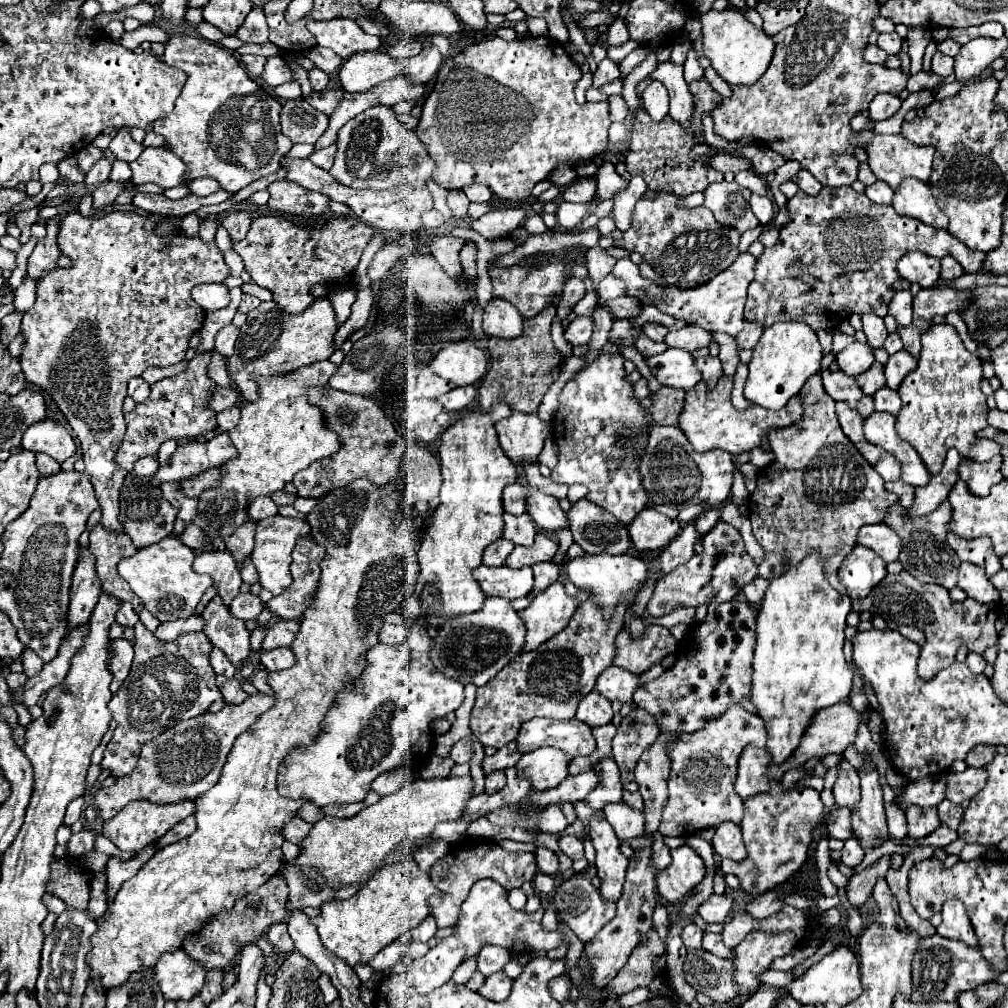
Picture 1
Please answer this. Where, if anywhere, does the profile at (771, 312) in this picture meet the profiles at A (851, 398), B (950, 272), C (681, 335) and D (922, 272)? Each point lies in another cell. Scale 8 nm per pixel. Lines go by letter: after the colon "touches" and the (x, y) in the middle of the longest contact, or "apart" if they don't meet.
A: apart
B: touches (955, 260)
C: apart
D: touches (909, 252)

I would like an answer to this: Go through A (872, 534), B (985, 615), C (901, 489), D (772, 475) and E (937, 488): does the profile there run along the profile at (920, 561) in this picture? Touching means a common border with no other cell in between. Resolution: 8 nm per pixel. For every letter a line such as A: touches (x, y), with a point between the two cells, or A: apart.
A: touches (897, 536)
B: touches (924, 582)
C: touches (901, 506)
D: touches (887, 511)
E: touches (926, 514)

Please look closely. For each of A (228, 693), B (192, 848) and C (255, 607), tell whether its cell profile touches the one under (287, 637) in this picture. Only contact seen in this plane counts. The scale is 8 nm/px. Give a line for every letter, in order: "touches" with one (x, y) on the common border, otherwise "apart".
A: apart
B: touches (297, 632)
C: apart

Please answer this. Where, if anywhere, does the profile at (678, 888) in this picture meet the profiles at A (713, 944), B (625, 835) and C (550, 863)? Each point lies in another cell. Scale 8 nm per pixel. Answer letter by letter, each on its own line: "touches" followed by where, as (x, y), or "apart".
A: apart
B: apart
C: apart

